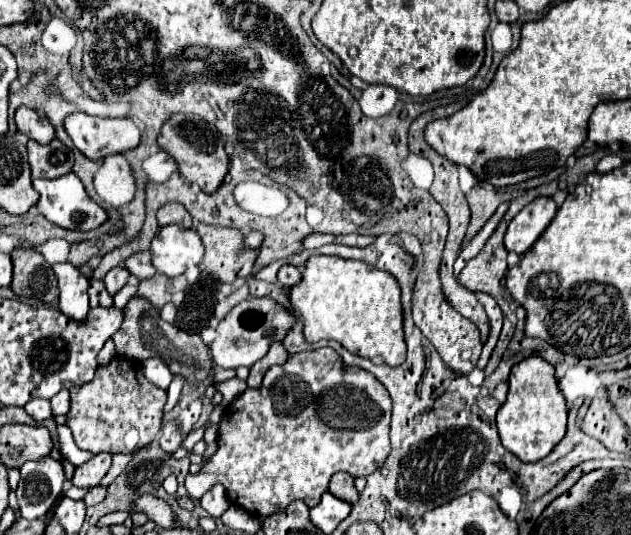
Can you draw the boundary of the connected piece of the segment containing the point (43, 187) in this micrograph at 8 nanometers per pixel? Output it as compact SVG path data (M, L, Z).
M69 172L61 178L55 178L55 180L33 180L33 186L41 194L41 198L37 202L37 208L41 210L41 214L49 222L53 222L61 228L89 232L89 230L95 230L97 226L105 224L107 218L109 218L107 212L95 200L89 198L83 182L79 180L79 176L75 176L75 172Z

